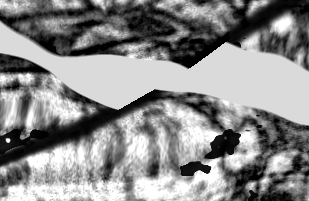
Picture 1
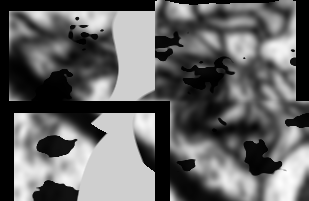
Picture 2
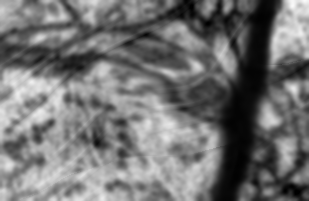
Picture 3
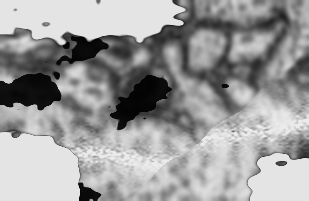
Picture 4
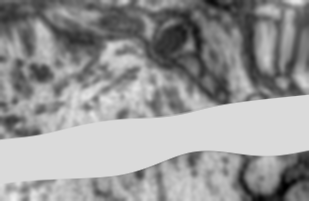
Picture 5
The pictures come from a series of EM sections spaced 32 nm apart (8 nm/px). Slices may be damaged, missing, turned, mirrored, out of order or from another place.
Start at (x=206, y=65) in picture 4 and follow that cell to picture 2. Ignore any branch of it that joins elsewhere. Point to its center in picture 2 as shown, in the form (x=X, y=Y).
(x=242, y=48)

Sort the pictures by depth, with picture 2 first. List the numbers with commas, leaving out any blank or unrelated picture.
2, 5, 1, 3, 4

